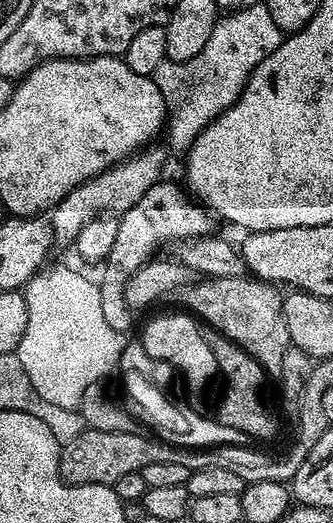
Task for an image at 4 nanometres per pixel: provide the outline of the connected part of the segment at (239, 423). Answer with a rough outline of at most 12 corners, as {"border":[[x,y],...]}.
{"border":[[212,328],[225,391],[215,417],[251,440],[273,438],[277,418],[261,399],[261,365]]}

